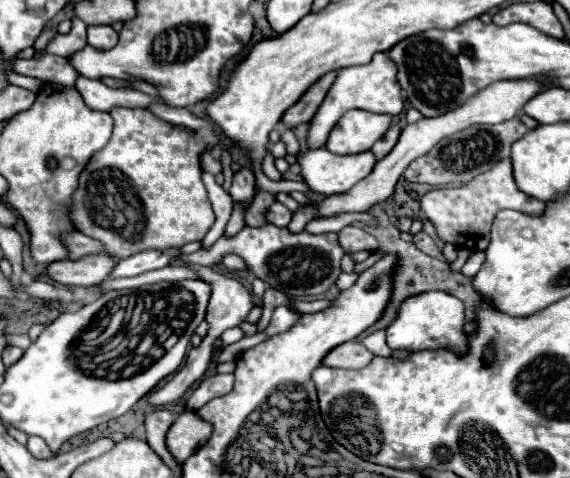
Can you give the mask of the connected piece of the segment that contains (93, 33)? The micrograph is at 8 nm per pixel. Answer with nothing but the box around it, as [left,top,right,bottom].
[88,25,118,50]

